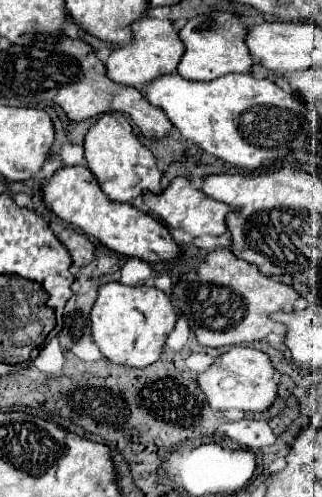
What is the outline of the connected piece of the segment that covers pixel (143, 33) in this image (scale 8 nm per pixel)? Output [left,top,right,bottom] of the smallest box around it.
[105,17,183,89]

